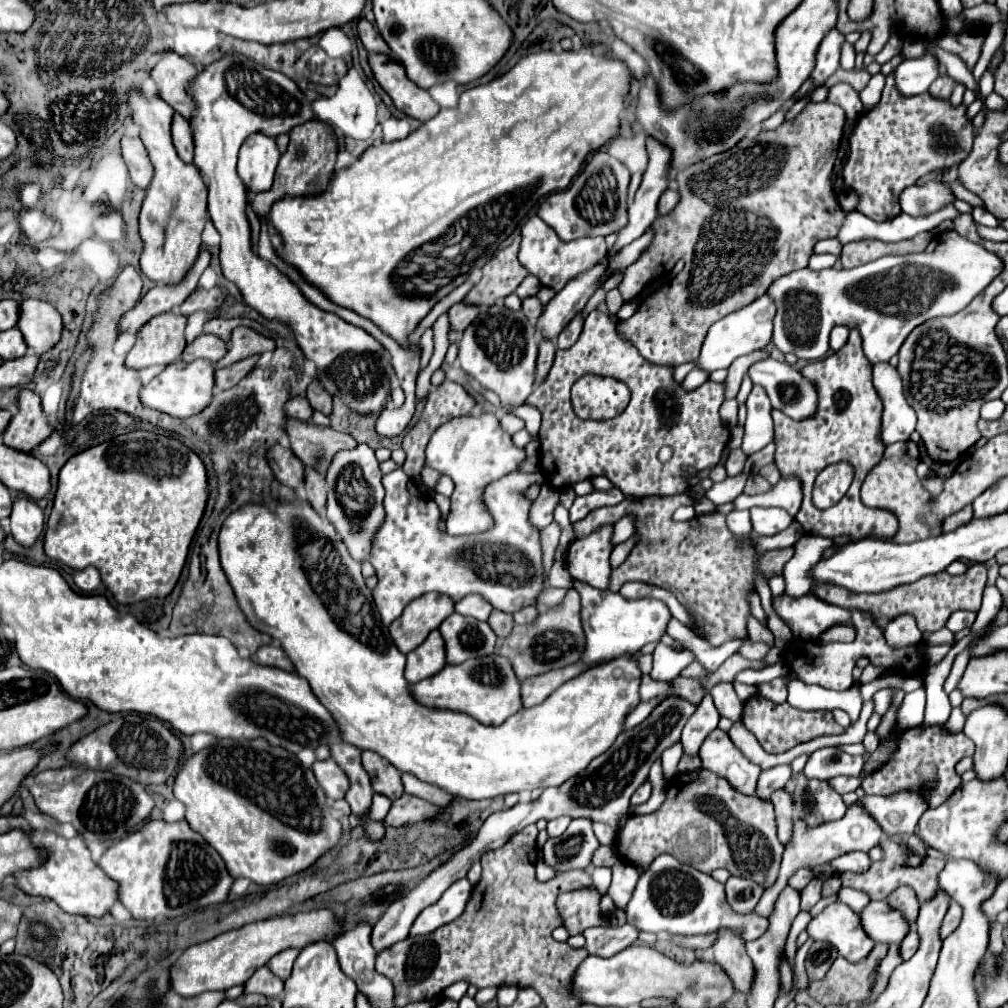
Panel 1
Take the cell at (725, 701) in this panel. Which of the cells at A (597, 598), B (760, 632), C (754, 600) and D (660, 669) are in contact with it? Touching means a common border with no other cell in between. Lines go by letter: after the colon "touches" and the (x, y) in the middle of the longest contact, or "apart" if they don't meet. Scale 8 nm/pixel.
A: apart
B: apart
C: apart
D: apart

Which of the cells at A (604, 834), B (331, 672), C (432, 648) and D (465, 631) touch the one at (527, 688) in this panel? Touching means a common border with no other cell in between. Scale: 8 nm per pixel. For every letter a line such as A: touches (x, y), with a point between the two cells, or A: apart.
A: apart
B: touches (556, 689)
C: apart
D: apart

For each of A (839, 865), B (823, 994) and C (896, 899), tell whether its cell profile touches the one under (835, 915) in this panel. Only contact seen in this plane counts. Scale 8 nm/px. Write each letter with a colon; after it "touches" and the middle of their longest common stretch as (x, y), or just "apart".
A: apart
B: touches (857, 961)
C: apart

